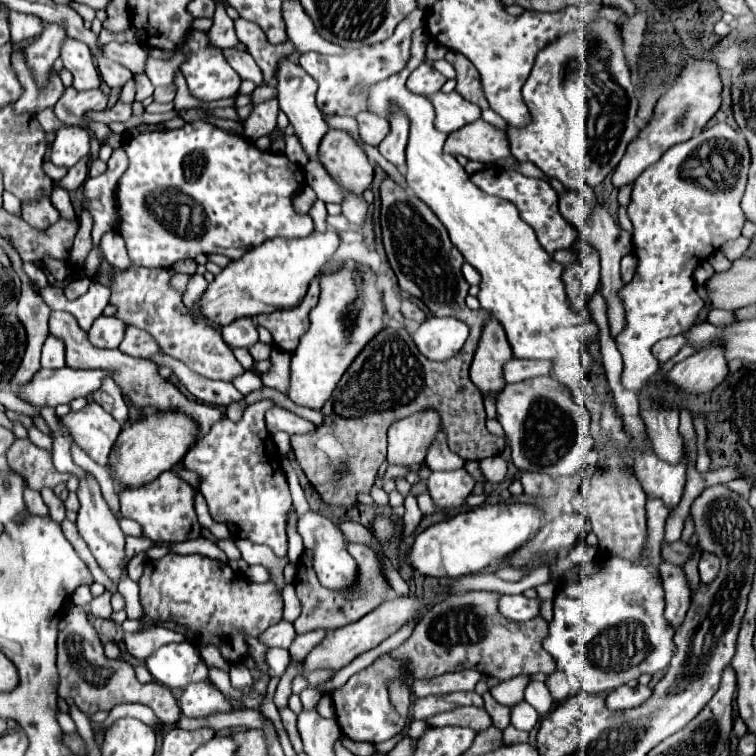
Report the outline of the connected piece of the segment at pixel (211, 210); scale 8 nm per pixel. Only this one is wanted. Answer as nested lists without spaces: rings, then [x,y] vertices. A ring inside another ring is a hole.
[[[195,122],[195,124],[185,124],[179,130],[155,130],[155,132],[145,132],[139,134],[135,138],[129,138],[123,144],[127,156],[129,156],[129,168],[127,172],[121,176],[119,184],[117,184],[117,202],[119,202],[119,216],[121,216],[121,224],[119,224],[119,234],[125,238],[127,244],[127,252],[131,256],[131,262],[135,266],[145,266],[145,268],[171,268],[175,262],[185,260],[185,258],[195,258],[197,254],[223,254],[231,260],[241,258],[247,250],[263,244],[265,240],[271,240],[275,236],[283,236],[283,238],[303,238],[309,236],[313,232],[313,220],[311,216],[299,216],[293,210],[293,196],[295,192],[305,184],[305,170],[299,164],[291,164],[291,160],[285,154],[275,154],[275,152],[263,152],[259,150],[251,140],[237,136],[233,132],[221,130],[209,122]]]

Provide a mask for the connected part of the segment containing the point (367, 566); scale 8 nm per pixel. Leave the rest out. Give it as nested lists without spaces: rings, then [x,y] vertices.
[[[347,544],[351,556],[357,560],[359,564],[359,590],[355,592],[355,598],[351,600],[345,600],[341,594],[337,592],[331,592],[327,588],[323,588],[315,576],[315,570],[311,566],[313,562],[313,554],[311,552],[303,552],[299,562],[297,562],[297,576],[295,576],[295,594],[297,598],[301,600],[301,616],[293,622],[295,626],[295,632],[297,634],[305,634],[305,632],[313,632],[313,630],[335,630],[335,628],[341,628],[341,626],[347,626],[347,624],[353,624],[355,620],[363,618],[365,614],[369,614],[371,610],[375,610],[381,602],[385,602],[391,594],[387,582],[385,582],[385,576],[383,576],[383,570],[381,570],[381,564],[377,560],[377,554],[369,548],[369,546],[359,546],[359,544]]]

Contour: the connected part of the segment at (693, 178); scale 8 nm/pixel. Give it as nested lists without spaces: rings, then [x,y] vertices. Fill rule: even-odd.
[[[721,122],[669,148],[659,162],[645,168],[635,180],[627,212],[633,222],[637,274],[619,292],[627,328],[615,340],[623,356],[623,388],[639,394],[659,368],[651,354],[653,344],[691,328],[705,308],[691,276],[699,260],[709,258],[723,242],[741,236],[745,224],[741,196],[747,172],[749,150],[745,138]],[[707,136],[723,136],[723,146],[707,146]]]

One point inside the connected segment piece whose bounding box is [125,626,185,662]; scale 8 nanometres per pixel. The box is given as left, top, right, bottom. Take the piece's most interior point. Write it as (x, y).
(140, 644)

